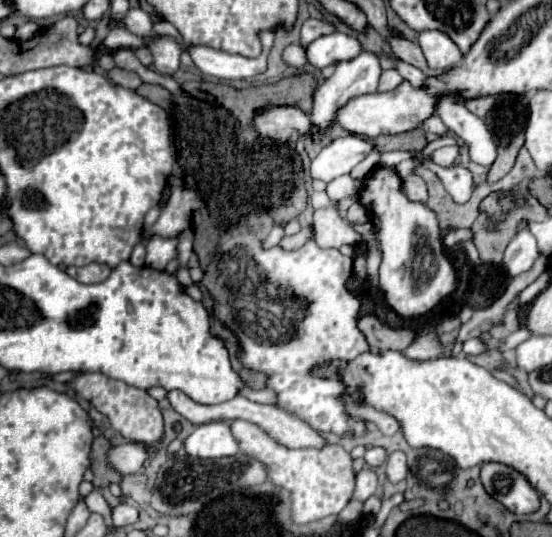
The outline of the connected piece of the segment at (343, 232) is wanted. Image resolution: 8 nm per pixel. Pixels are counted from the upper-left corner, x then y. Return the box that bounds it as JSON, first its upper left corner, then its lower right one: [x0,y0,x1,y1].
[313,208,359,248]

